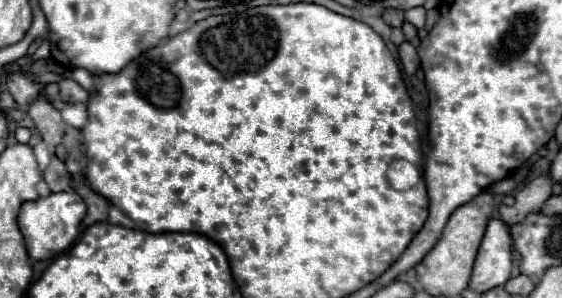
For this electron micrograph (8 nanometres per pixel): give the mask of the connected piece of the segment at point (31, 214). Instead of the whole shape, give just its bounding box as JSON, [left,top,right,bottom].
[18,191,86,261]

